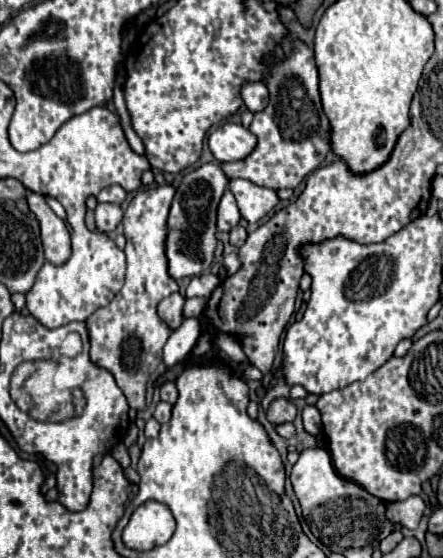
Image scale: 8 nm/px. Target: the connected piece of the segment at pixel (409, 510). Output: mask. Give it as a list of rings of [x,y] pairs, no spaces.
[[[411,496],[403,502],[387,504],[387,518],[391,518],[395,524],[415,530],[425,508],[427,508],[427,502],[421,496]]]

